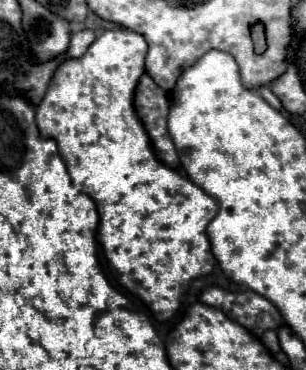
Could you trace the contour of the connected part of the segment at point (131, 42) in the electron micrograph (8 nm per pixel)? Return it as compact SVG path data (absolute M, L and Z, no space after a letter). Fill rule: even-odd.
M128 29L104 31L82 57L66 57L60 61L44 99L36 107L36 123L44 137L56 139L58 153L66 163L72 185L84 185L84 193L98 205L98 241L102 243L110 265L116 269L118 277L114 279L130 293L138 295L152 309L156 321L170 321L182 305L184 285L196 277L208 275L216 265L206 227L216 217L218 203L158 161L150 137L136 117L134 89L144 75L146 51L148 45L140 33Z

